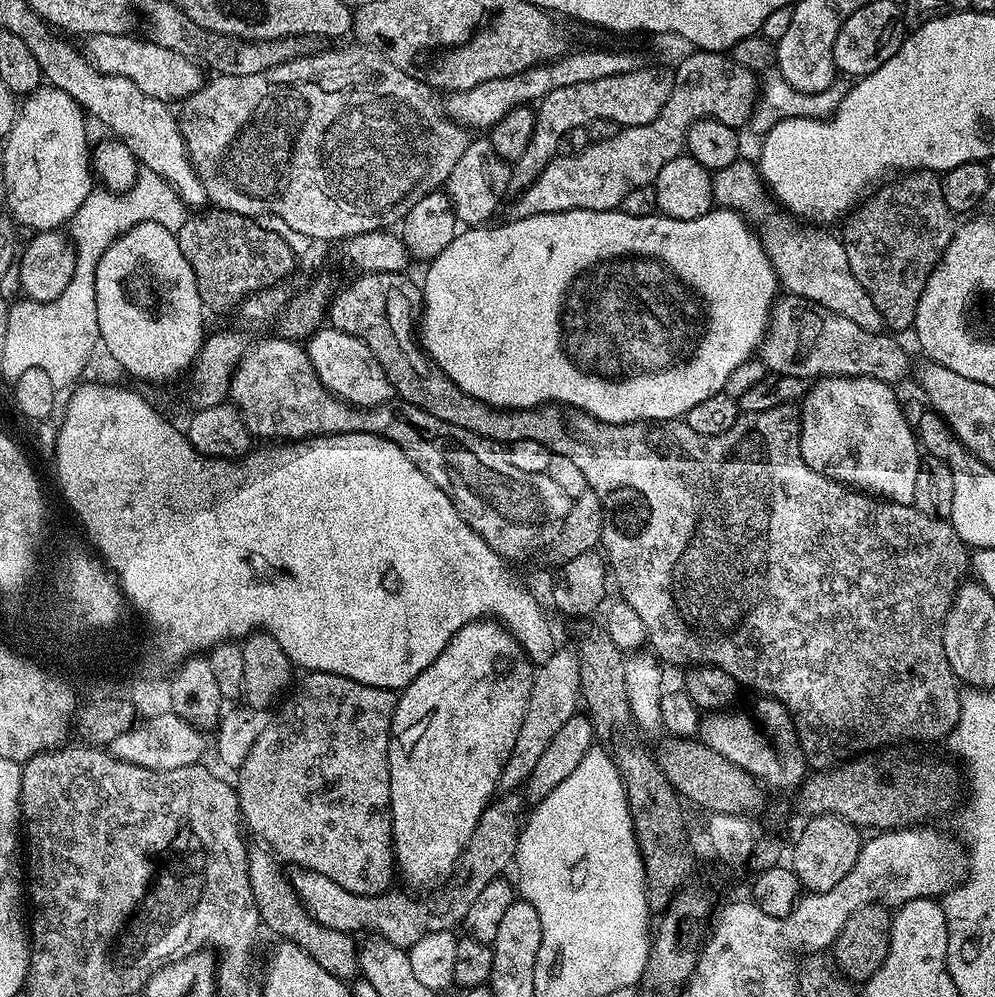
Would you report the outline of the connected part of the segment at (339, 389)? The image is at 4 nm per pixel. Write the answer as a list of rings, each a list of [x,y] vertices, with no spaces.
[[[322,326],[314,335],[307,337],[308,357],[314,366],[314,374],[326,386],[328,392],[355,408],[373,408],[379,404],[389,403],[393,399],[394,389],[386,370],[374,358],[370,346],[350,334],[331,326]]]

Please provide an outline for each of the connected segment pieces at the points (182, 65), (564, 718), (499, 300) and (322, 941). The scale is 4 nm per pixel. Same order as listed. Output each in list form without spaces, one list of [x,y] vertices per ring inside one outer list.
[[[136,34],[90,36],[86,40],[86,55],[99,72],[105,72],[107,76],[121,76],[134,82],[134,86],[138,86],[138,90],[142,90],[142,94],[150,98],[158,98],[165,102],[183,102],[204,87],[206,72],[197,61],[166,46],[158,46],[151,38],[143,39],[139,40]]]
[[[557,650],[545,664],[541,664],[535,669],[530,686],[530,702],[526,702],[526,718],[522,718],[522,730],[518,730],[518,742],[514,742],[514,750],[510,750],[510,758],[506,758],[506,766],[500,775],[499,787],[504,792],[515,792],[527,785],[534,765],[540,761],[542,753],[549,748],[551,740],[558,735],[558,730],[562,730],[562,726],[566,726],[566,722],[570,722],[570,718],[577,715],[581,700],[579,655],[575,651]]]
[[[717,207],[702,218],[679,220],[655,215],[634,218],[619,210],[595,212],[570,210],[547,212],[521,220],[509,219],[501,228],[472,226],[461,231],[427,265],[428,273],[422,279],[422,309],[424,317],[418,320],[418,340],[427,357],[443,370],[470,398],[481,400],[490,408],[515,410],[541,406],[567,406],[593,416],[607,424],[633,424],[639,420],[679,420],[698,402],[723,392],[726,378],[742,362],[753,359],[768,331],[772,306],[778,296],[776,271],[759,235],[748,229],[749,221],[731,208]]]
[[[263,847],[252,848],[248,853],[248,873],[250,874],[250,890],[254,890],[254,902],[258,906],[261,925],[280,935],[281,941],[297,944],[322,970],[334,974],[338,979],[347,981],[348,976],[355,977],[358,972],[358,944],[349,933],[339,932],[333,928],[322,926],[304,909],[296,891],[288,882],[287,875],[282,871],[277,857]]]

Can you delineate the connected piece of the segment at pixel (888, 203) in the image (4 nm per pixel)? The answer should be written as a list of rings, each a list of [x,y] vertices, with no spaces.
[[[931,170],[909,172],[888,183],[876,190],[881,192],[873,191],[859,207],[848,213],[843,221],[842,239],[846,258],[850,258],[850,270],[854,270],[854,278],[858,278],[862,290],[866,290],[874,306],[878,306],[885,325],[893,333],[900,334],[903,328],[911,329],[915,325],[916,307],[922,290],[946,246],[950,246],[952,241],[954,214],[950,206],[946,206],[946,198],[942,198],[940,176]]]

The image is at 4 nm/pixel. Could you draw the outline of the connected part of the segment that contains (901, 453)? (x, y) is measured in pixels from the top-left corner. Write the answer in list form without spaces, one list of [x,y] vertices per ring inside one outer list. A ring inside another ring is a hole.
[[[865,376],[817,379],[798,408],[800,449],[806,466],[849,489],[894,504],[912,504],[922,449],[913,425],[908,425],[900,409],[896,391],[891,384]]]

